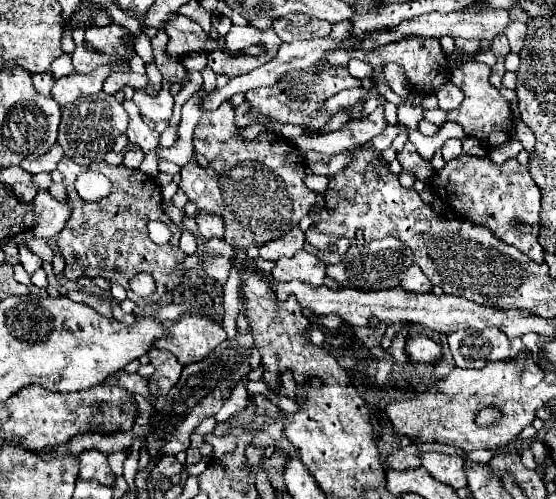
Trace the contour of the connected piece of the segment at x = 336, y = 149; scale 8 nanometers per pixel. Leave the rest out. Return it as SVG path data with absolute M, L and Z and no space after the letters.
M377 107L371 115L363 119L351 119L343 129L319 135L319 137L297 137L291 139L301 151L319 151L325 155L339 155L351 147L365 145L375 135L379 135L385 129L385 117L383 107Z

